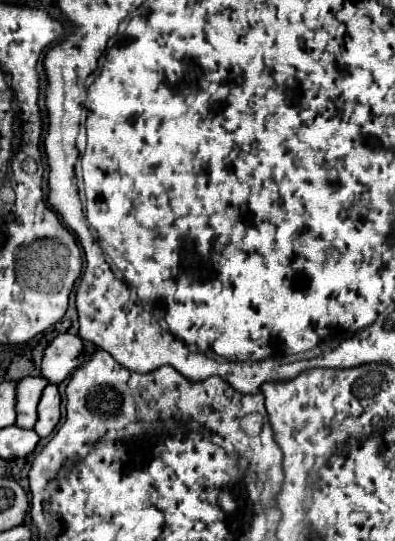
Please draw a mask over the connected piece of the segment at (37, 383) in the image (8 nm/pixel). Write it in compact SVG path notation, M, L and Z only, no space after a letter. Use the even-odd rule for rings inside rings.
M24 378L18 382L18 418L16 418L16 426L24 426L24 428L34 428L36 424L36 406L40 402L42 390L46 388L46 378Z

